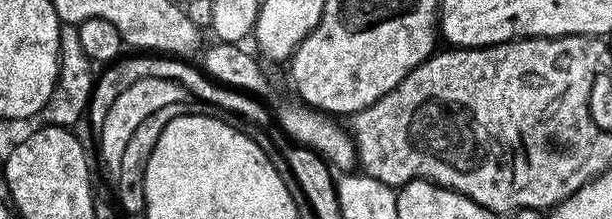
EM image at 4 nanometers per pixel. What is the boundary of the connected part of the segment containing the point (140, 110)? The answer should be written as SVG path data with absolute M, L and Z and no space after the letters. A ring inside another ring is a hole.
M140 79L140 83L132 83L124 95L108 107L108 116L104 118L102 132L97 134L96 146L102 156L102 169L106 172L106 185L113 200L117 202L121 198L122 190L118 190L117 181L120 181L121 156L126 155L126 145L134 138L138 129L145 125L154 114L162 112L162 109L170 108L171 105L187 103L188 94L181 85L171 83L168 79Z

